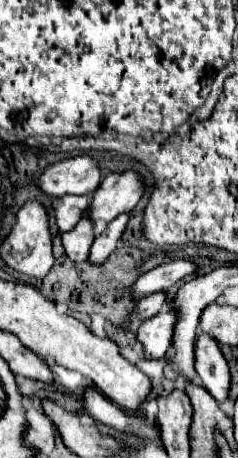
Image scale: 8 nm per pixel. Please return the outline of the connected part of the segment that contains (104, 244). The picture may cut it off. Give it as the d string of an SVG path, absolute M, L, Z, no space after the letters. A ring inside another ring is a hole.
M119 215L107 225L107 229L95 239L91 247L91 255L89 255L91 263L103 263L115 251L121 235L127 229L127 223L129 223L129 215Z

